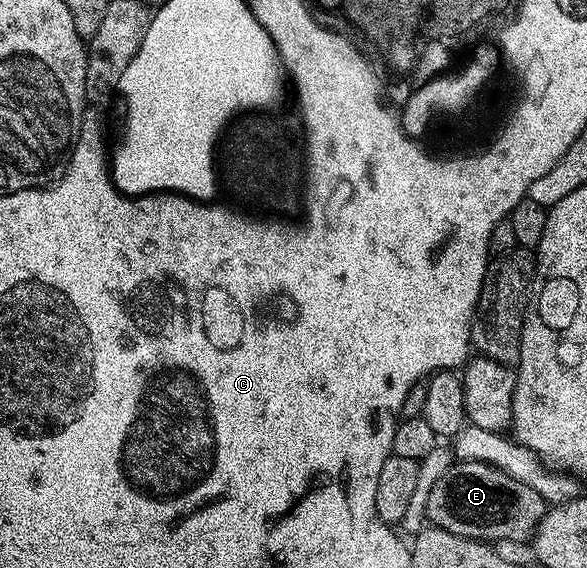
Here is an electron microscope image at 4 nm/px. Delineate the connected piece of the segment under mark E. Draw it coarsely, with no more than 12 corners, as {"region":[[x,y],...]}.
{"region":[[455,461],[427,517],[498,545],[530,540],[549,504],[509,473]]}

